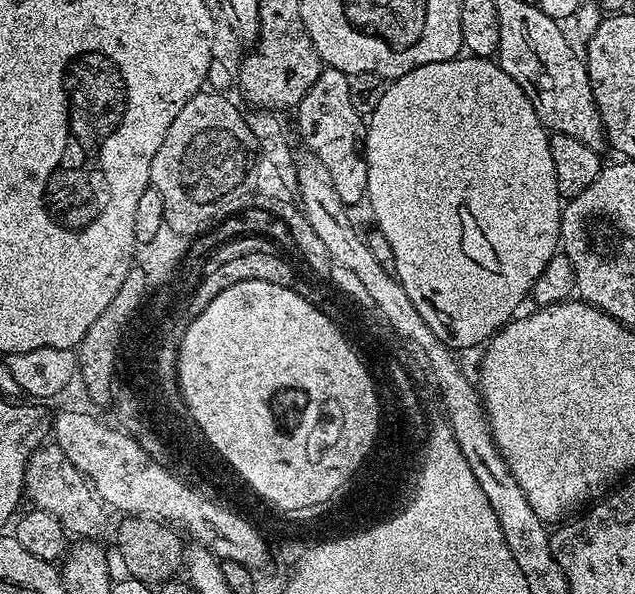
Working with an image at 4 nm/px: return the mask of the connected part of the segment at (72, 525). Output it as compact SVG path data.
M45 444L34 451L32 457L29 458L27 468L24 472L24 495L36 509L43 510L49 515L55 516L59 520L66 533L75 534L74 537L80 539L88 539L98 541L102 539L102 535L108 530L110 531L111 522L107 518L108 511L102 504L101 500L96 496L94 489L90 486L88 479L76 469L74 464L65 456L64 452L56 444Z

